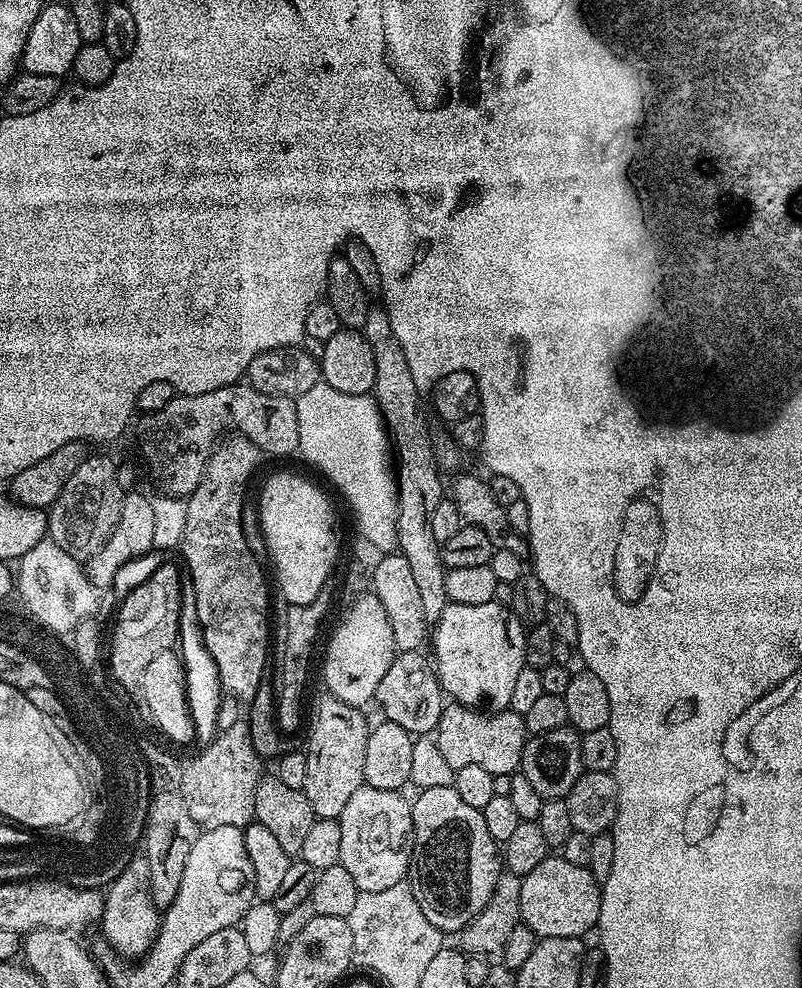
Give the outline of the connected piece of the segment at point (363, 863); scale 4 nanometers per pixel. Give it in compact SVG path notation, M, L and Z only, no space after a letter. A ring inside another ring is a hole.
M367 786L354 790L339 822L342 826L340 864L354 877L360 892L386 890L407 877L412 864L412 805L403 791L391 792Z

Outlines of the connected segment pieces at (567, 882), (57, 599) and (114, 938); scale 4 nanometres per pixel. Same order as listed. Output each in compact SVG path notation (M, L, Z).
M549 854L542 862L538 862L538 866L534 866L534 870L530 870L530 874L522 877L522 902L520 903L520 919L525 926L533 932L536 937L543 938L549 936L550 938L574 938L575 936L584 938L587 937L587 932L590 933L595 929L598 922L598 914L600 913L600 889L602 884L595 880L594 874L591 870L583 868L582 866L574 866L574 862L566 862L563 855Z
M50 538L40 540L38 546L20 557L18 564L24 569L21 583L28 607L42 615L56 614L57 628L65 628L68 624L76 626L80 621L97 615L96 607L100 604L101 593L90 582L81 561L66 554L66 550L62 550L62 546L58 546Z
M132 861L115 877L104 896L100 927L102 926L107 942L118 953L130 958L129 960L139 959L148 952L159 928L160 914L150 896L149 880L144 875L143 863Z

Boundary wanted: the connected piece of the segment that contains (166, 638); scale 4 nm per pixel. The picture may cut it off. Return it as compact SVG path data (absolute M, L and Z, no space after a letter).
M160 564L141 584L128 592L128 597L116 612L116 625L110 629L110 636L116 639L115 670L128 688L137 688L142 670L162 650L172 648L180 634L180 581L182 572L172 564Z

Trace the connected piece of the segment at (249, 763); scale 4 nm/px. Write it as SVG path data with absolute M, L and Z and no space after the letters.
M247 719L236 720L228 729L217 733L210 746L206 746L208 751L208 780L204 782L208 798L208 806L202 804L202 810L208 812L212 810L212 825L234 826L238 829L245 829L254 820L254 790L258 786L262 775L262 758L254 750L250 742L250 730Z

